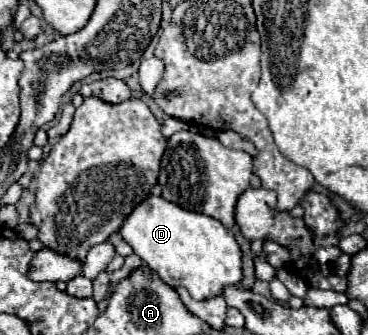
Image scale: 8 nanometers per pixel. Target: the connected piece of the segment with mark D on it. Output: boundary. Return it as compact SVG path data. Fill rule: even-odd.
M145 197L125 219L119 235L133 247L143 263L153 269L167 285L187 287L191 297L201 301L221 295L225 285L235 285L243 279L241 249L229 229L217 219L187 211L163 197Z

